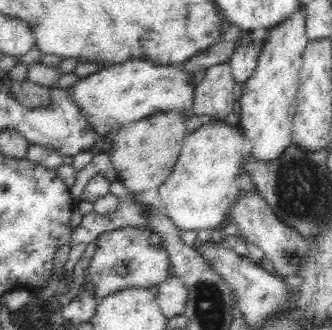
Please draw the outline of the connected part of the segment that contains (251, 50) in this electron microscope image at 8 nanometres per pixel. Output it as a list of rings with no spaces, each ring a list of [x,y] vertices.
[[[241,32],[234,40],[234,50],[228,60],[233,79],[236,83],[245,82],[252,76],[260,54],[260,43],[254,32]]]

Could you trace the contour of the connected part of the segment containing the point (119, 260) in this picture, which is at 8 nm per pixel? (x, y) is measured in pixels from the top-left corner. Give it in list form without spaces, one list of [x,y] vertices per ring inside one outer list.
[[[122,228],[107,231],[97,242],[97,249],[85,268],[85,284],[94,289],[94,297],[104,299],[124,288],[150,289],[164,282],[170,275],[171,260],[167,256],[167,246],[161,238],[159,247],[148,241],[149,230],[143,228]]]

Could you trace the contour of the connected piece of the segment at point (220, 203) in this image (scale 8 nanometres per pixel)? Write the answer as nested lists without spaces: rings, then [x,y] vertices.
[[[212,119],[206,124],[197,128],[197,130],[195,130],[193,133],[185,136],[182,150],[180,151],[180,156],[177,159],[176,166],[174,166],[172,174],[170,174],[170,177],[159,187],[161,203],[166,209],[165,213],[180,232],[185,230],[200,230],[201,232],[204,232],[210,229],[218,229],[229,221],[229,216],[232,210],[231,208],[234,207],[234,204],[237,202],[237,199],[240,195],[240,191],[242,190],[241,184],[244,178],[242,173],[242,162],[246,154],[247,147],[248,141],[243,135],[243,130],[239,127],[239,125],[226,125],[223,120]]]

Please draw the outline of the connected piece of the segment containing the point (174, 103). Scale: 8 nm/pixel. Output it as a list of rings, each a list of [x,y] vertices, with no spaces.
[[[132,59],[119,65],[106,65],[78,79],[70,87],[70,97],[92,130],[106,136],[110,132],[117,133],[128,123],[166,110],[177,110],[189,118],[196,81],[197,78],[190,80],[188,73],[180,66],[162,66],[144,59]]]

